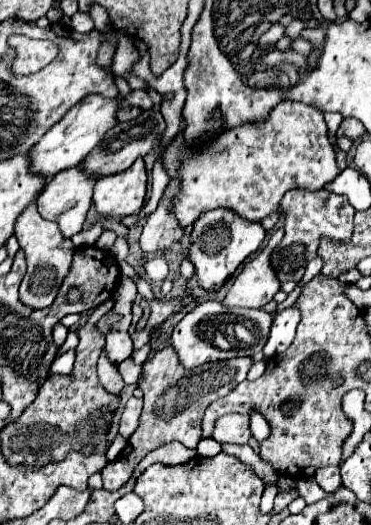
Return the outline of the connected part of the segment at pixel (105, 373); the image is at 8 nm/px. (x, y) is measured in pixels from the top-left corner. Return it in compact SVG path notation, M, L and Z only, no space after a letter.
M103 349L103 355L100 355L98 360L97 375L101 385L107 392L116 395L120 394L124 387L124 381L118 370L107 361L105 349Z

